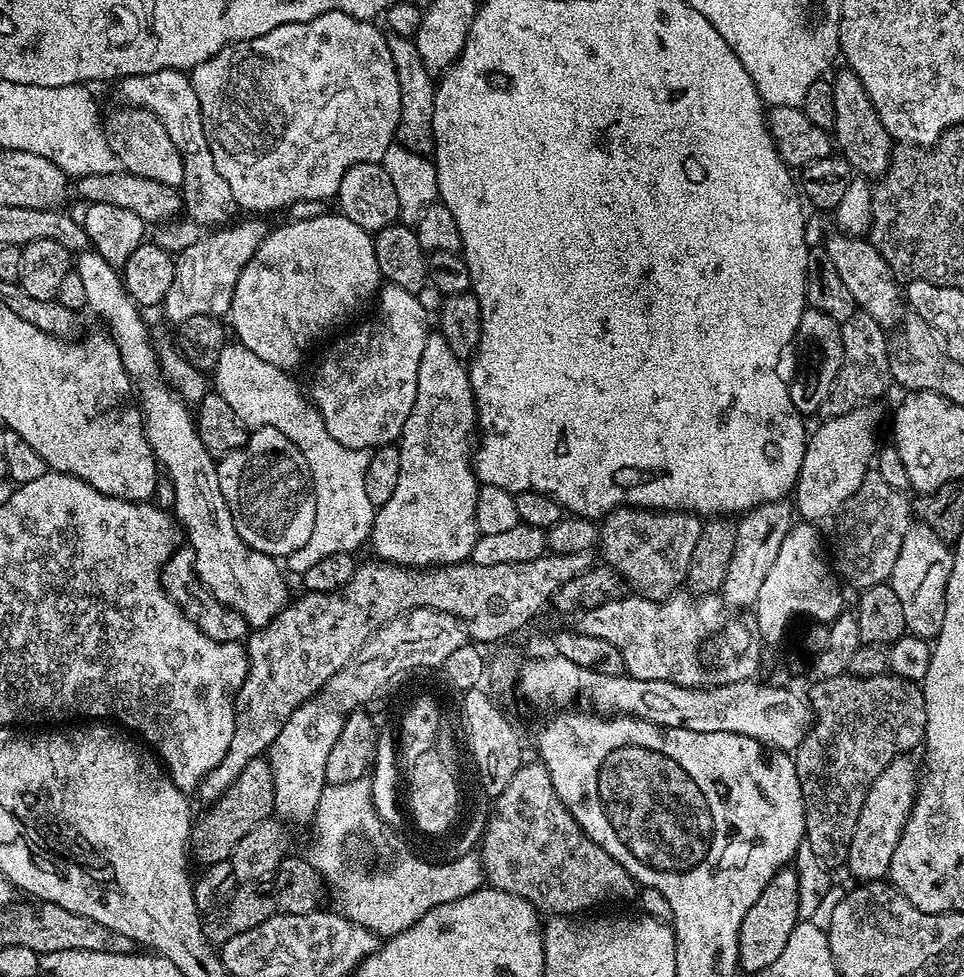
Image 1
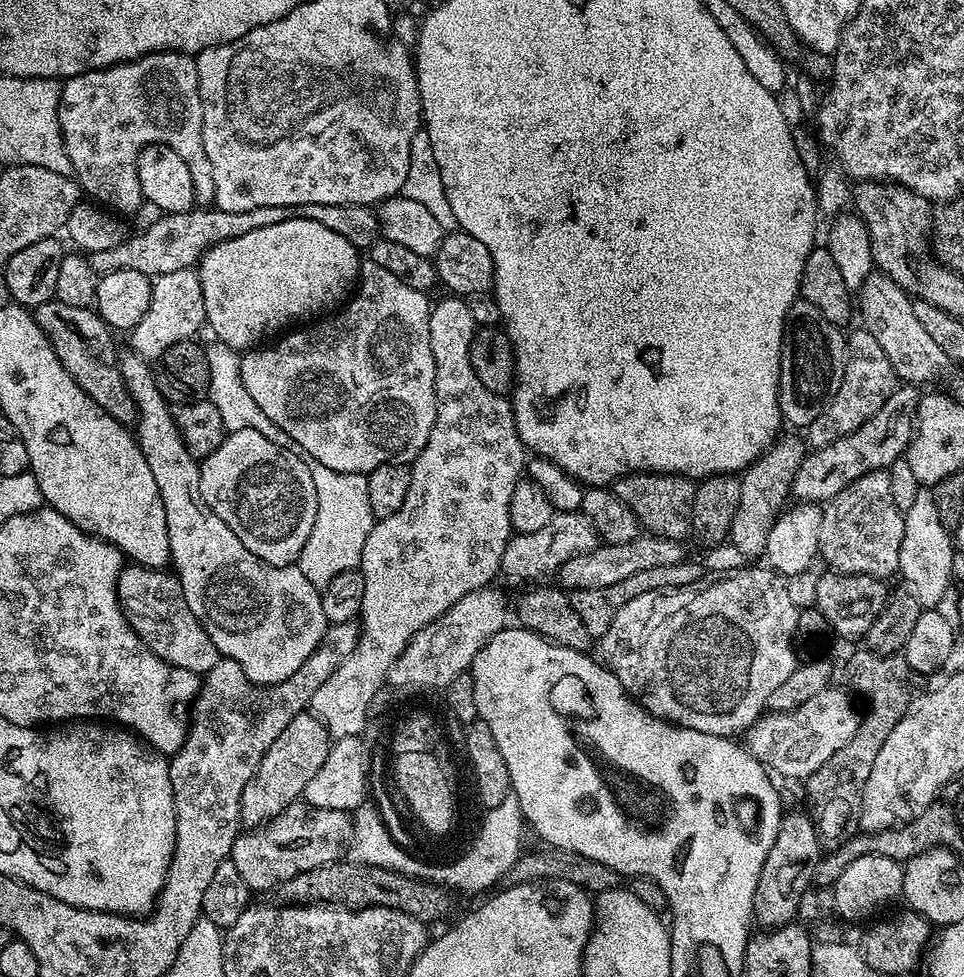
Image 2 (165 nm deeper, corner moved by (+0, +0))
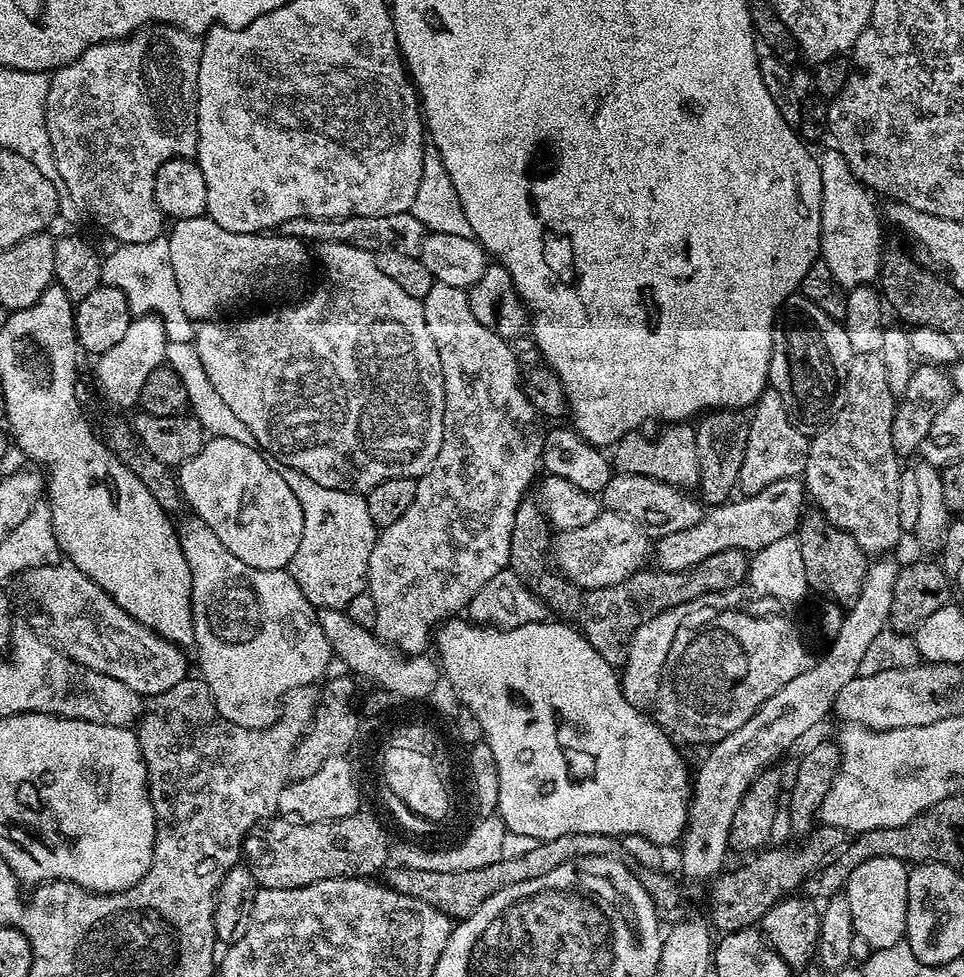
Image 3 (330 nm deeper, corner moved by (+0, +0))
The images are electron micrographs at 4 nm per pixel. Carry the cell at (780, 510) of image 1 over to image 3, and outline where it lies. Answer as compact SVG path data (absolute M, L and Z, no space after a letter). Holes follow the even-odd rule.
M771 386L765 388L751 412L746 450L742 458L742 474L738 485L739 491L745 496L753 496L758 494L758 490L766 490L770 482L789 479L790 474L803 473L808 457L809 437L801 431L794 417L789 414L788 407L782 402L782 394L778 394L778 390Z

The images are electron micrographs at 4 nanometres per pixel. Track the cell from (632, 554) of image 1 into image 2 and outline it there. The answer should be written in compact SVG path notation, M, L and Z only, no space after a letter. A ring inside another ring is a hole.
M627 472L613 480L612 492L635 514L641 529L654 536L665 536L671 540L683 541L692 526L692 507L697 481L674 472Z

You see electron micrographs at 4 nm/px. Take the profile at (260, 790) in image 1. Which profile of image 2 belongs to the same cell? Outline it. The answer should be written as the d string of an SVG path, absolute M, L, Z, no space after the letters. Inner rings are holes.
M303 712L292 718L263 755L257 774L246 784L240 803L241 825L247 829L256 828L295 803L303 795L306 783L314 778L325 762L331 745L331 737L325 727L311 713Z

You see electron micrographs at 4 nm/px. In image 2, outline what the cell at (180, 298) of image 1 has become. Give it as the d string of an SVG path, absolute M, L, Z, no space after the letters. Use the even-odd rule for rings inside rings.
M192 268L174 270L174 274L162 274L152 280L152 297L142 322L130 329L131 351L141 360L159 361L170 346L179 340L195 337L196 331L205 327L204 303L199 275Z

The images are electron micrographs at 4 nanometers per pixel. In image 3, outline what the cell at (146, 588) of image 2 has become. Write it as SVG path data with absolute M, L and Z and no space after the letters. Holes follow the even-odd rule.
M61 562L59 564L45 564L36 566L27 573L28 592L34 599L40 600L40 608L48 615L52 623L51 639L55 641L61 652L75 664L94 670L98 674L106 674L134 690L141 698L151 698L178 686L188 675L188 660L185 649L179 644L171 644L168 640L154 632L149 632L142 624L137 624L132 617L126 616L124 611L110 602L106 590L98 586L82 570L74 565ZM108 628L112 631L112 645L108 648Z

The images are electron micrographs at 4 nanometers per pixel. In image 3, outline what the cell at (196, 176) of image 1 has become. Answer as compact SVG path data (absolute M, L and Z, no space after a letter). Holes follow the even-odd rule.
M149 24L147 28L139 28L138 31L132 32L129 36L124 37L123 40L107 40L105 44L91 44L74 62L70 62L66 66L55 69L50 76L50 90L46 94L46 130L50 134L50 142L52 143L52 153L54 154L54 162L58 162L58 174L62 174L62 182L64 183L63 191L70 198L74 198L77 209L81 213L89 212L90 215L96 216L96 220L109 232L115 239L114 241L121 244L126 243L144 243L152 239L156 239L163 233L162 222L164 222L164 215L161 208L154 198L154 188L152 186L152 178L158 174L158 166L162 166L162 162L172 160L175 156L182 156L185 158L192 158L196 155L196 147L198 146L198 130L196 129L196 87L198 86L198 66L202 58L203 39L197 33L187 32L185 28L176 28L172 24Z

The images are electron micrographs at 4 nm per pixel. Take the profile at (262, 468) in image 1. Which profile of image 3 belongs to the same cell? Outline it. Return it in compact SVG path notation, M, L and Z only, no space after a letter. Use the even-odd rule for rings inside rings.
M221 436L205 439L202 450L198 450L198 454L194 454L194 458L179 465L178 481L183 503L187 506L189 504L195 516L202 522L206 522L206 526L210 526L210 530L214 530L214 534L218 534L218 542L222 542L222 546L226 546L226 550L230 550L230 554L234 554L234 558L242 558L242 562L246 562L246 566L254 566L258 570L287 569L291 565L294 554L298 551L298 542L302 542L302 522L304 521L302 506L298 506L298 498L294 498L294 490L290 490L287 475L259 447L234 442L234 438L222 438Z

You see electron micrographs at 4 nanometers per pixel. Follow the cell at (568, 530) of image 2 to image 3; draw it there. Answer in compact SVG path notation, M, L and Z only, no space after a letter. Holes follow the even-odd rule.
M601 510L598 518L586 526L578 526L574 530L555 533L550 549L550 560L557 572L570 582L577 584L582 590L601 588L602 586L614 586L626 578L630 578L635 572L645 567L644 559L650 556L650 537L647 532L634 522L630 522L624 516L619 516L607 510Z

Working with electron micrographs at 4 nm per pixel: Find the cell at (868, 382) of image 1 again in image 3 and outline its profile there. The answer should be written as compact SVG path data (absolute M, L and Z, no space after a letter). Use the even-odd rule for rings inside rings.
M879 352L855 353L846 374L844 404L836 415L808 441L808 457L802 473L807 495L817 504L828 523L841 528L869 557L880 558L902 539L898 522L898 478L902 471L901 457L897 456L892 441L892 423L898 400L886 379L886 362Z

